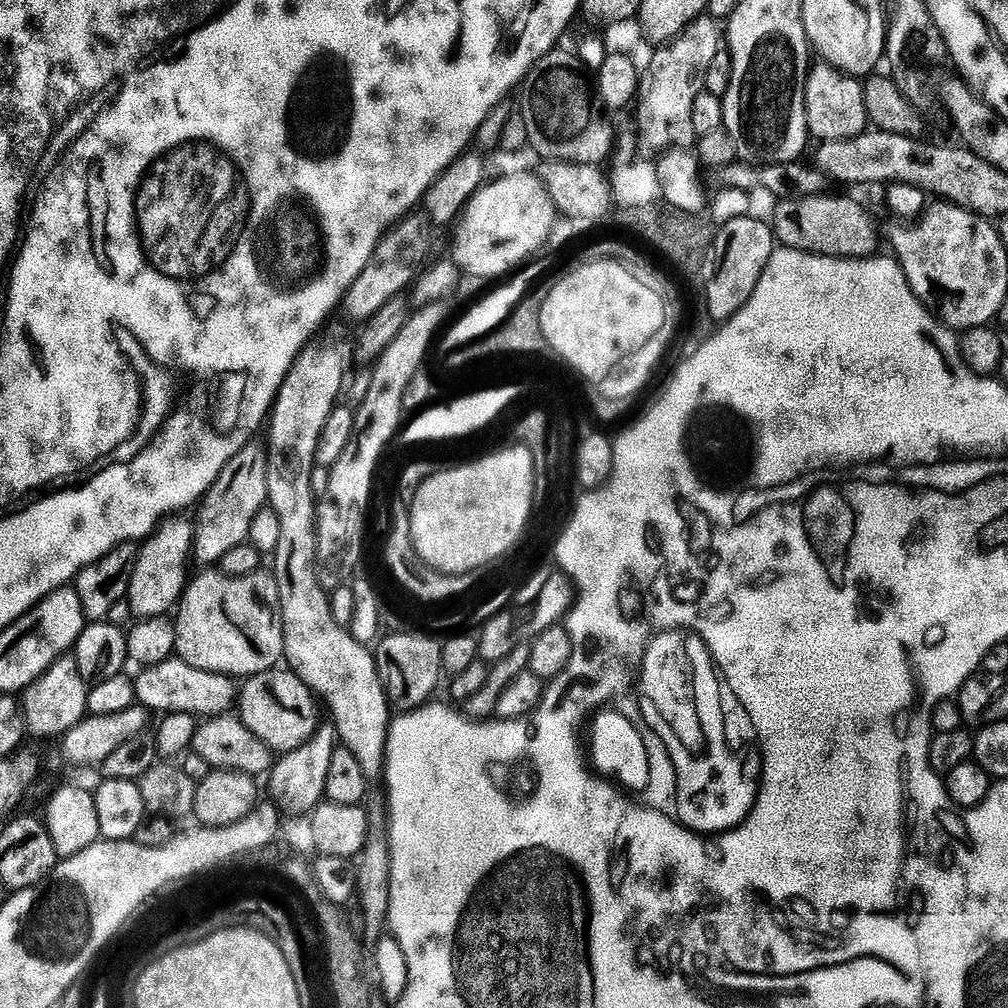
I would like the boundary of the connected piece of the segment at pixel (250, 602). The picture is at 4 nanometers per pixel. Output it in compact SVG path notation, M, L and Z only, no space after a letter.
M204 570L201 576L189 579L175 609L174 633L176 644L174 652L184 652L192 665L196 660L204 660L204 674L210 668L224 668L224 678L232 678L236 672L252 672L256 678L263 677L276 663L281 663L284 654L283 633L280 631L275 611L248 585L244 578L233 578L219 570Z

